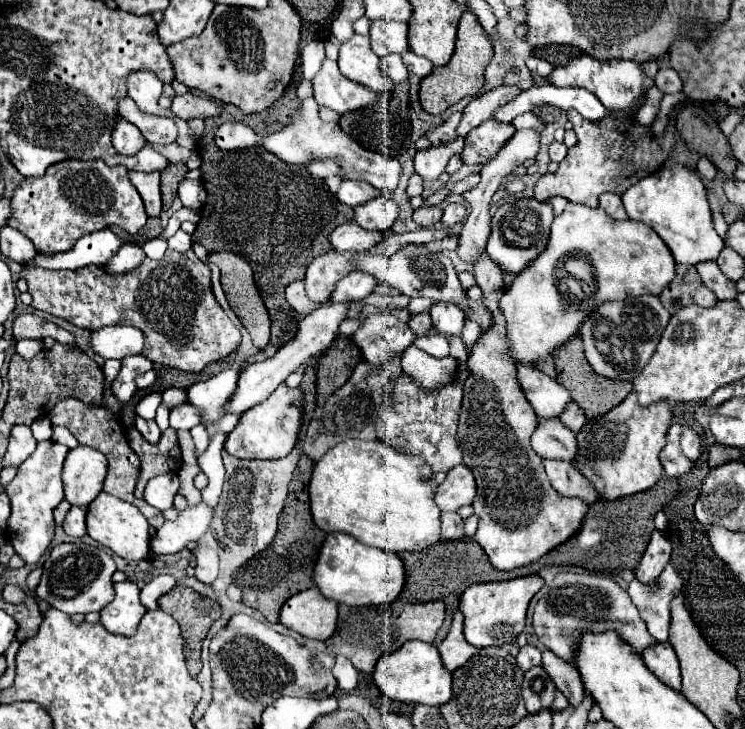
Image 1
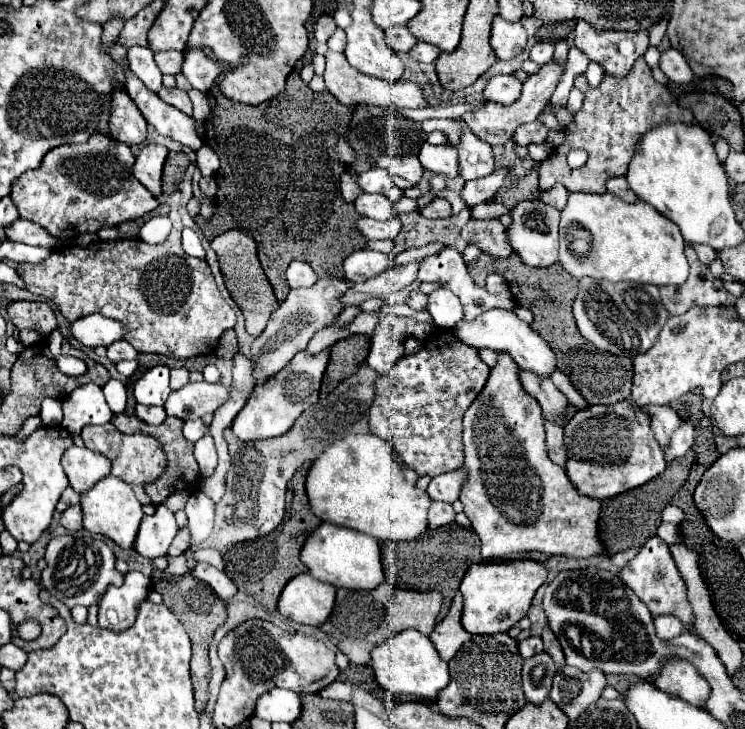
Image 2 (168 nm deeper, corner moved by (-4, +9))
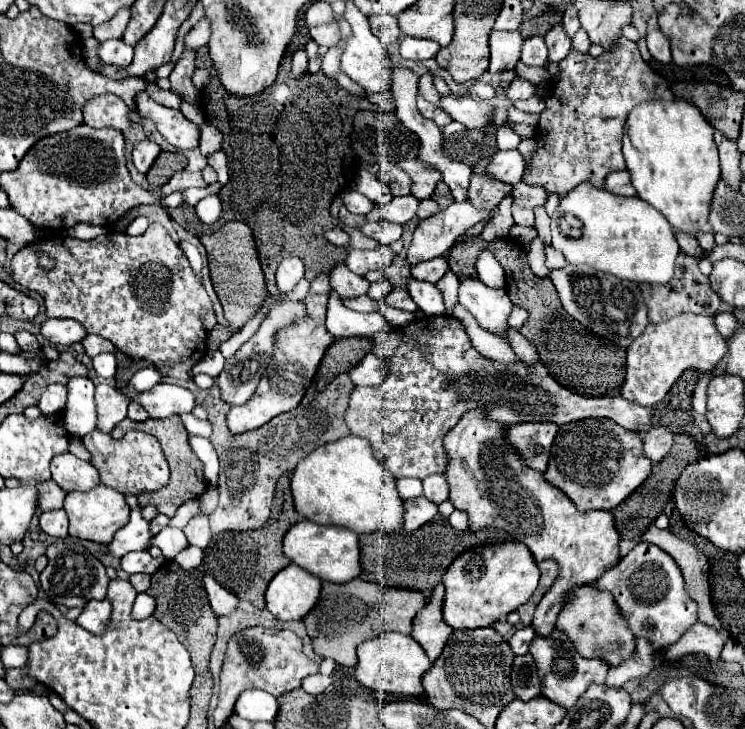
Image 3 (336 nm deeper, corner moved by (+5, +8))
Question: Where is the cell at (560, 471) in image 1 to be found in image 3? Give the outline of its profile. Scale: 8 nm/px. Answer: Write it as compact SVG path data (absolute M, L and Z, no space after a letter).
M518 423L508 427L508 439L516 451L522 453L526 463L538 471L546 471L550 447L558 433L554 423Z

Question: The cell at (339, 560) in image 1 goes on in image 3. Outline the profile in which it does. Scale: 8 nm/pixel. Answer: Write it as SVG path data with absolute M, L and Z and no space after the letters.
M300 521L290 527L284 537L284 553L286 557L306 569L308 573L316 575L322 581L330 583L350 583L360 575L360 543L358 535L344 527L334 525L318 525L314 521Z

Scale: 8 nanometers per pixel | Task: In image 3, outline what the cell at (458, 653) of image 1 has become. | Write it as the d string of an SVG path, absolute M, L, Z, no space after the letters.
M438 585L430 597L430 603L414 617L412 637L422 645L430 661L436 661L442 655L442 649L454 631L450 625L444 623L442 603L444 603L444 585Z

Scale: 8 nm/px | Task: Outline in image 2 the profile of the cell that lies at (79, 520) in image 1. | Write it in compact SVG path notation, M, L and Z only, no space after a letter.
M71 506L61 514L61 526L67 530L81 530L83 528L83 516L81 506Z

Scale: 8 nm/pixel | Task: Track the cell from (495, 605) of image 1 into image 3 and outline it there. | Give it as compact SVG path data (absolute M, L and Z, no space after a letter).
M508 541L500 545L474 547L456 557L444 575L444 621L452 629L490 627L494 621L506 619L508 613L524 605L538 587L538 579L540 571L526 545Z

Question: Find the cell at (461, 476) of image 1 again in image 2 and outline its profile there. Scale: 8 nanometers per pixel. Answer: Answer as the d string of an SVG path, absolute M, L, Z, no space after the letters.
M453 470L435 476L427 488L427 494L431 496L431 500L441 500L451 504L459 498L461 486L463 486L463 470Z

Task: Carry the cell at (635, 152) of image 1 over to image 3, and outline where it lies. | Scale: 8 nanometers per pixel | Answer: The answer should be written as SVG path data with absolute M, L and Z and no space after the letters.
M622 37L612 53L602 53L598 59L590 55L582 55L570 51L566 59L558 63L560 67L560 83L552 87L552 95L546 99L548 107L540 113L540 123L536 127L534 139L538 139L538 149L532 157L532 167L524 173L524 183L528 185L542 185L548 193L566 195L576 185L588 181L594 187L604 187L604 179L612 171L624 171L624 157L622 157L622 135L628 113L644 101L656 99L674 99L668 83L656 75L640 57L636 43Z

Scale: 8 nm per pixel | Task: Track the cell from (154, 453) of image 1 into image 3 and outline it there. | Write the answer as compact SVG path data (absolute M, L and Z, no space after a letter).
M178 415L174 417L166 417L166 419L150 419L150 421L144 421L144 423L136 423L136 421L130 421L128 417L124 421L120 421L112 431L110 435L114 439L120 439L122 435L126 435L128 431L132 429L140 429L140 431L146 431L150 435L154 435L160 445L162 445L162 451L170 463L170 483L158 491L152 491L152 493L140 493L138 495L138 501L140 501L140 507L146 507L146 505L156 505L160 513L172 517L176 513L176 509L188 501L188 499L196 499L200 497L204 491L206 491L206 479L202 475L202 463L200 459L196 457L196 453L190 449L190 443L188 443L188 433L180 421Z

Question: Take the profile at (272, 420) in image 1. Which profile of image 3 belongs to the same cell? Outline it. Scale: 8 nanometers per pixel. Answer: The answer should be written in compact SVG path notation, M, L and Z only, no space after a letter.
M308 293L304 301L306 301L308 315L300 323L290 325L278 333L274 361L268 365L264 377L260 379L256 393L244 405L236 405L230 409L226 423L232 433L246 433L246 431L258 429L264 423L268 423L270 419L274 419L276 415L292 411L294 407L300 405L316 369L318 369L318 363L324 357L324 351L334 341L334 337L326 331L326 325L324 325L328 295Z

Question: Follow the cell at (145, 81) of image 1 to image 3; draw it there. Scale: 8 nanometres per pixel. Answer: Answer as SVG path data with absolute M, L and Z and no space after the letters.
M112 39L112 41L104 41L98 49L100 61L102 63L112 63L112 65L120 65L120 67L128 67L132 63L132 47L128 47L124 41L120 39Z

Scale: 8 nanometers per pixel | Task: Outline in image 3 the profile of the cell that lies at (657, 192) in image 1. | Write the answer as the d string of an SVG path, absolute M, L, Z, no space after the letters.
M648 101L648 103L642 103L638 105L630 115L628 115L628 121L626 121L626 131L624 131L624 141L622 141L622 153L624 153L624 159L626 159L626 169L630 173L630 179L632 179L632 185L638 193L640 199L644 199L646 203L650 203L652 207L656 207L668 221L674 229L682 231L682 233L688 233L688 235L696 235L698 231L708 231L712 233L712 225L708 223L708 217L710 217L710 201L714 197L714 189L720 181L720 163L718 163L718 147L714 143L714 137L712 137L714 129L708 125L708 121L702 117L702 113L692 107L690 103L686 101Z

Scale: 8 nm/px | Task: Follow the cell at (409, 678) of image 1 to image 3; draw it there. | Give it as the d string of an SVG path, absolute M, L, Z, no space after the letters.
M382 633L370 641L358 645L358 665L356 679L370 689L406 695L406 697L422 697L422 675L430 669L432 661L422 653L422 647L410 637L402 633Z

